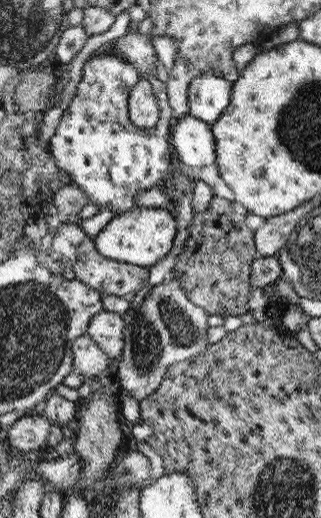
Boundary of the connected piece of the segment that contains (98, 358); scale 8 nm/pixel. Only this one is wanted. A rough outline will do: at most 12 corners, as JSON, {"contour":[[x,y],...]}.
{"contour":[[91,335],[74,342],[74,365],[81,374],[103,379],[116,359]]}

